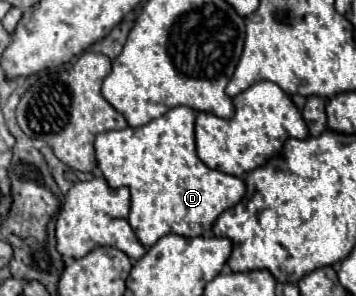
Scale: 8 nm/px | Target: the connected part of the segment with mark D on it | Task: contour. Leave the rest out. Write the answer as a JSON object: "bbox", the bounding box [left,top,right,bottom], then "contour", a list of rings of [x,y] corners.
{"bbox":[96,107,246,247],"contour":[[[174,107],[142,127],[106,131],[96,137],[96,159],[104,179],[110,187],[128,187],[132,193],[128,221],[144,247],[152,247],[170,233],[182,237],[210,233],[218,215],[240,203],[246,193],[240,177],[214,171],[198,159],[194,125],[194,109]]]}

